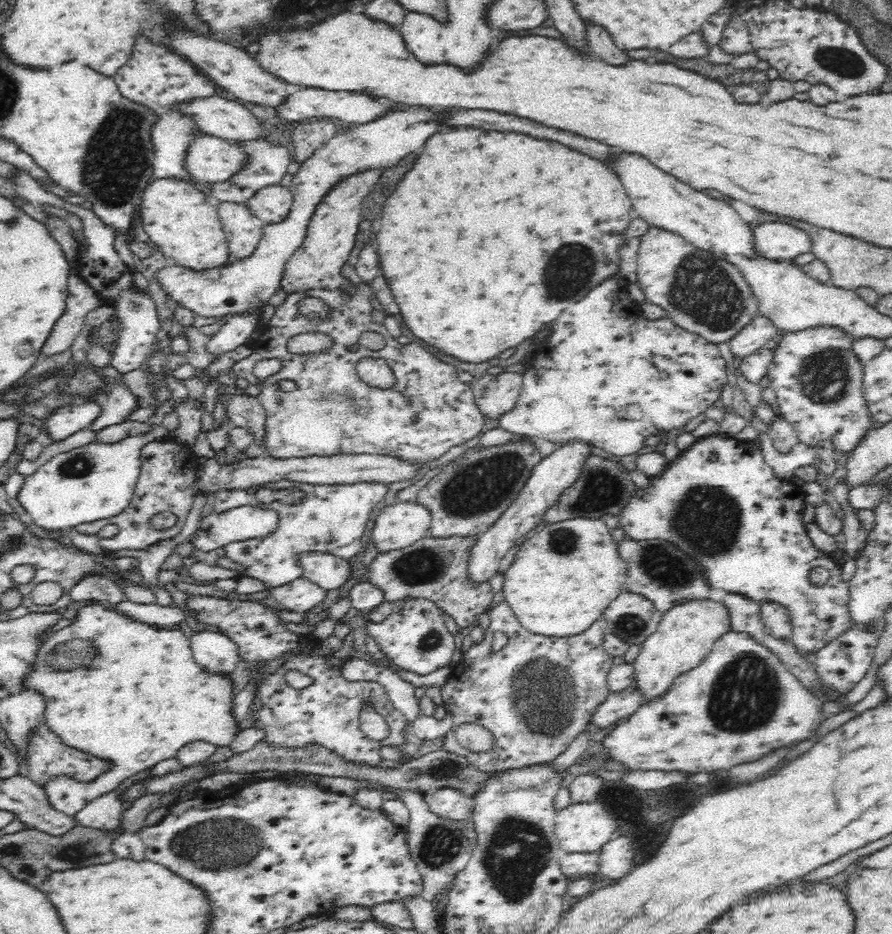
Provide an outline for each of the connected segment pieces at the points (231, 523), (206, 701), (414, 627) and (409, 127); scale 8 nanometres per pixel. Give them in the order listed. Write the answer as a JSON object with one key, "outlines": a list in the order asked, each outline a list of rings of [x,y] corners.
{"outlines":[[[[264,505],[237,506],[220,514],[211,512],[206,517],[203,517],[198,531],[192,536],[190,545],[201,551],[210,552],[210,550],[216,550],[216,548],[225,548],[232,542],[266,538],[270,534],[276,534],[278,528],[280,528],[280,511],[264,507]]],[[[105,603],[84,606],[73,624],[50,634],[48,642],[38,652],[38,670],[26,683],[38,686],[40,691],[50,696],[46,720],[64,738],[64,742],[110,764],[108,770],[98,774],[94,780],[78,780],[68,774],[56,774],[39,785],[52,811],[73,817],[86,804],[118,790],[127,778],[178,756],[178,752],[190,742],[204,740],[228,746],[240,736],[244,727],[234,711],[238,690],[234,674],[198,663],[190,640],[182,630],[154,628],[151,624],[114,611]]],[[[403,599],[395,603],[394,614],[386,620],[377,623],[367,619],[364,632],[376,639],[396,664],[418,676],[430,676],[440,668],[451,667],[456,654],[454,632],[444,623],[441,611],[428,599]]],[[[390,112],[380,120],[362,124],[359,127],[341,130],[332,140],[324,144],[303,162],[290,182],[289,189],[294,195],[294,206],[290,216],[280,222],[265,227],[258,250],[254,256],[228,264],[226,268],[190,271],[189,268],[173,265],[165,266],[154,272],[155,280],[162,291],[175,300],[182,308],[204,318],[219,318],[232,314],[242,314],[248,308],[268,304],[276,288],[281,286],[286,274],[286,264],[294,251],[302,244],[314,214],[316,205],[326,191],[344,175],[355,173],[360,169],[386,166],[392,168],[400,158],[420,148],[428,136],[432,136],[440,126],[432,120],[428,112]]]]}

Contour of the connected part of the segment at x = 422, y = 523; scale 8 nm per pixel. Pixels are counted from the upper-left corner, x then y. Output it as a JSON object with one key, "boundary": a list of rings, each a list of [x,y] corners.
{"boundary":[[[398,501],[379,512],[372,530],[379,552],[411,547],[418,540],[432,535],[432,511],[418,501]]]}

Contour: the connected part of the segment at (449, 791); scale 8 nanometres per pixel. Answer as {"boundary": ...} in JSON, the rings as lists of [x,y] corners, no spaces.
{"boundary":[[[442,788],[437,792],[426,794],[425,800],[431,812],[442,818],[459,821],[473,814],[474,800],[455,788]]]}

